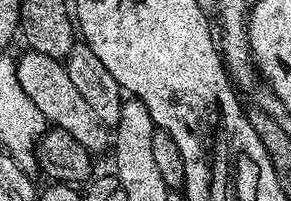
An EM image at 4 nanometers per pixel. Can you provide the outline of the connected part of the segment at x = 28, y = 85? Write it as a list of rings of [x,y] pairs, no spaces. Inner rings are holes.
[[[29,50],[22,58],[16,59],[16,64],[19,84],[27,92],[27,96],[31,96],[35,106],[43,112],[46,123],[50,127],[63,132],[71,132],[71,136],[75,136],[75,140],[79,140],[79,144],[83,144],[83,148],[87,148],[91,152],[110,149],[110,127],[104,126],[99,120],[99,116],[95,116],[95,112],[91,112],[87,100],[83,100],[83,96],[79,96],[75,84],[71,84],[71,76],[65,70],[64,61]]]

